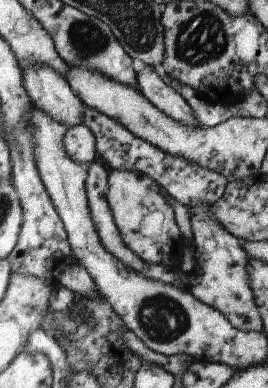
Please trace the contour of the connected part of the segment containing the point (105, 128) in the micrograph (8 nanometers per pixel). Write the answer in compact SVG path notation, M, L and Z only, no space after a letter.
M87 105L83 107L82 123L91 129L96 138L97 152L112 169L131 169L148 174L157 184L160 184L171 198L183 206L189 208L199 203L209 204L209 206L215 204L227 188L227 180L219 172L202 167L182 156L162 151L150 142L136 137L119 121L109 118L95 108Z

